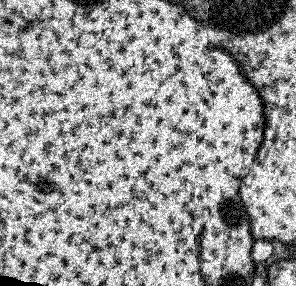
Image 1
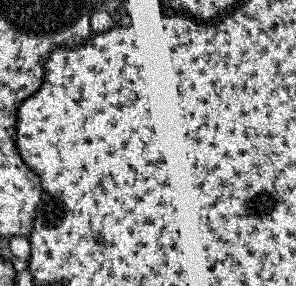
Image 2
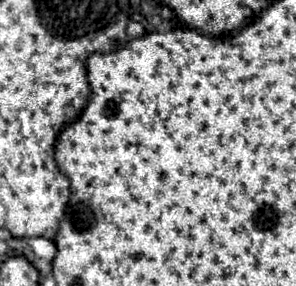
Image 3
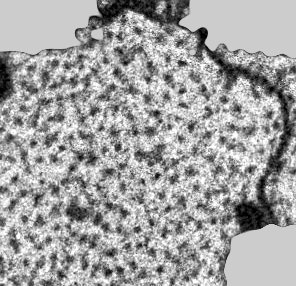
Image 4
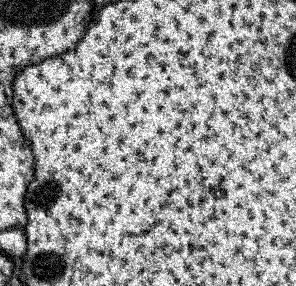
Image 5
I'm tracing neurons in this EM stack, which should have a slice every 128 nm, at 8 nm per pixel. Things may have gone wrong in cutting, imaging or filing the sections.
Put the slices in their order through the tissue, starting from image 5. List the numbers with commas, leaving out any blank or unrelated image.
5, 4, 1, 2, 3

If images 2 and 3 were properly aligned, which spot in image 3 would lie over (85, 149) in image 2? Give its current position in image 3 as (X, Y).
(114, 155)

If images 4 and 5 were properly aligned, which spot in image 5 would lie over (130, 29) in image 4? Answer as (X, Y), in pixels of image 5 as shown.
(169, 7)

